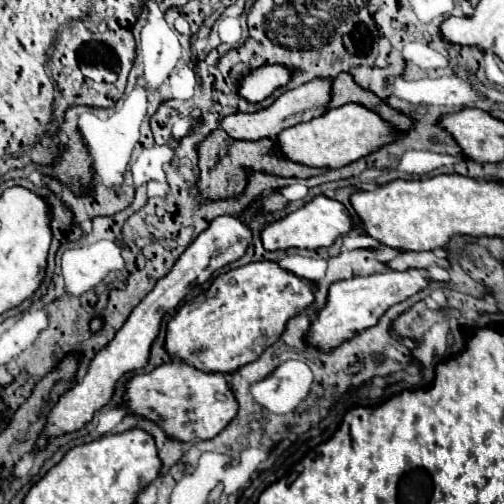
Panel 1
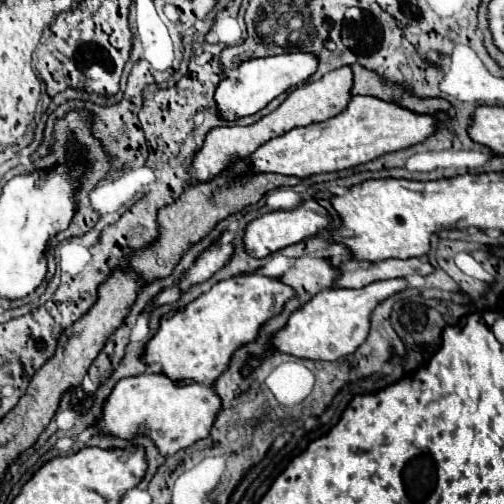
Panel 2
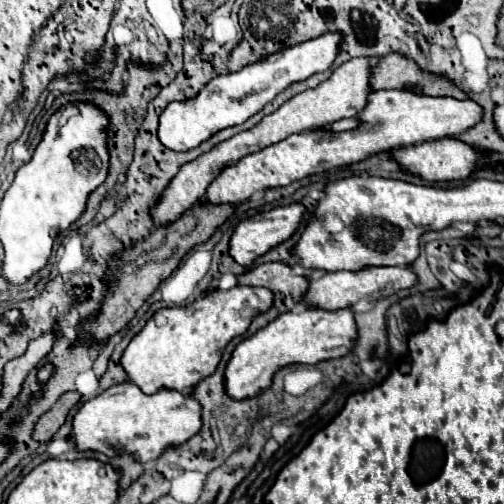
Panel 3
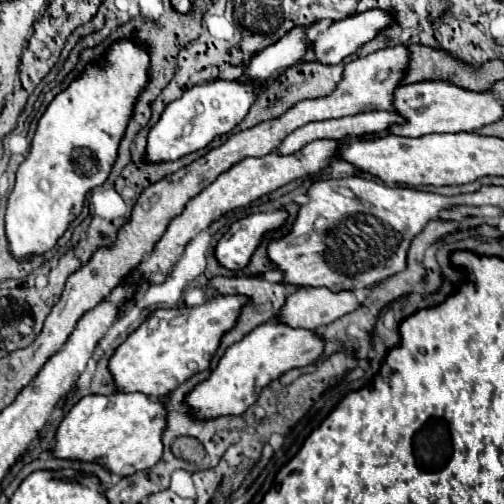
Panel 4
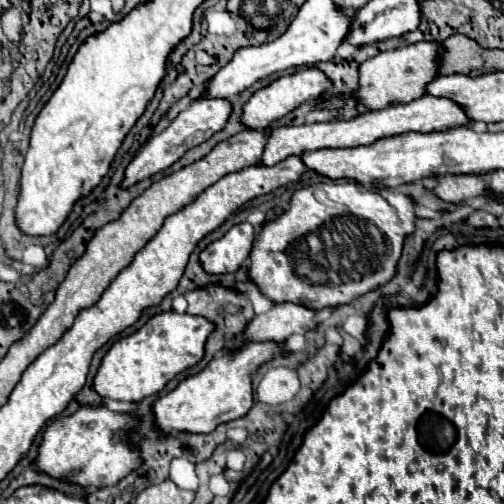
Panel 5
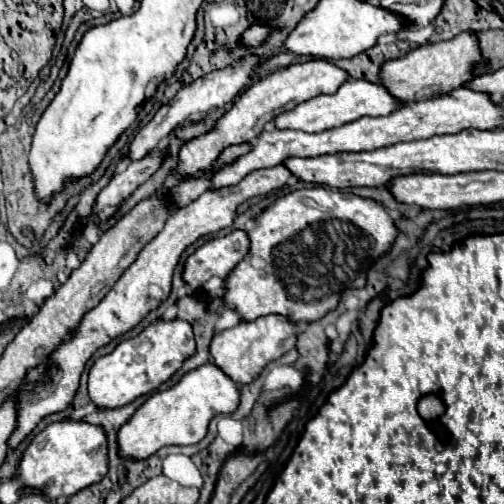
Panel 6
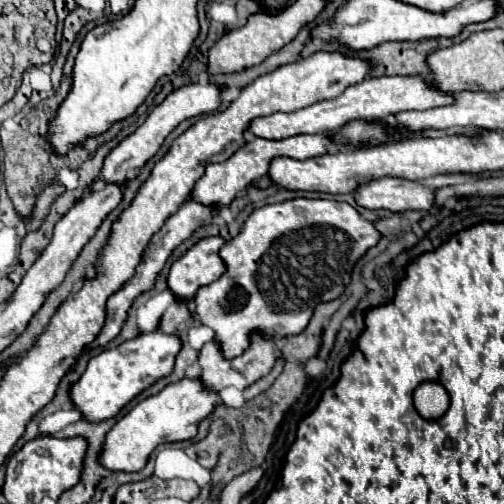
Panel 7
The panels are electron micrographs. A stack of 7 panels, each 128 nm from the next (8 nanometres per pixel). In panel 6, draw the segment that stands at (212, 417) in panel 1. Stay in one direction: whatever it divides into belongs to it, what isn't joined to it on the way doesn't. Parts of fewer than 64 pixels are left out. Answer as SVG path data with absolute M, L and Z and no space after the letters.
M54 422L34 436L16 468L20 488L40 490L46 498L72 496L102 480L106 468L106 436L100 426L86 422Z

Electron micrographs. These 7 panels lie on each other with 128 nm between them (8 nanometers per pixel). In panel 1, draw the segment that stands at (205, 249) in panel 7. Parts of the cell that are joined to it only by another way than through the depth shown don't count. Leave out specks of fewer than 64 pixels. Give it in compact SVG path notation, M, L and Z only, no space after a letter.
M316 196L308 204L298 208L296 212L290 212L288 216L266 224L262 228L262 232L260 232L260 238L262 238L264 250L322 248L322 246L330 246L338 236L346 234L350 230L350 226L352 226L352 218L350 218L348 210L340 202L330 200L326 196Z

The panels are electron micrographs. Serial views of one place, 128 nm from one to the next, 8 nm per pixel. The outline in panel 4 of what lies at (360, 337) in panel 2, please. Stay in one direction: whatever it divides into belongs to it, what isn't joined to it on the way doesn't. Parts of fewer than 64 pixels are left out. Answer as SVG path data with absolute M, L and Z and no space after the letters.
M278 320L264 322L224 352L208 380L204 380L204 384L196 384L196 388L188 392L188 400L184 400L184 404L192 408L192 416L204 416L204 420L208 420L208 416L242 416L270 380L282 376L286 370L312 364L322 354L322 346L324 342L316 332L290 328Z

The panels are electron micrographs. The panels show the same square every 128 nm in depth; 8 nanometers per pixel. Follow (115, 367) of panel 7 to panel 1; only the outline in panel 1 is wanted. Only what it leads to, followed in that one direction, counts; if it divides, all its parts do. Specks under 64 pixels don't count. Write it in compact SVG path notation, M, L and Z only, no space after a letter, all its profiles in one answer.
M262 260L262 262L252 262L246 266L234 268L226 274L216 276L212 286L206 292L186 302L176 312L176 316L168 322L168 328L166 328L164 350L168 352L170 358L178 358L194 368L200 368L202 372L230 374L240 366L256 360L268 346L272 346L284 332L286 322L294 314L304 310L312 300L314 300L314 294L312 294L310 282L282 270L276 262Z

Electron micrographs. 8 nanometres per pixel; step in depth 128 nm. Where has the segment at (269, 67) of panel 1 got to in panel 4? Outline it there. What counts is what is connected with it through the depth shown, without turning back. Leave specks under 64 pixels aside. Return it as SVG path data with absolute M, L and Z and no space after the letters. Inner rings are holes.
M372 8L338 20L312 42L314 56L322 64L338 64L374 40L382 30L396 26L396 22L396 14L382 8ZM214 80L202 86L194 86L182 94L182 98L174 100L166 106L156 126L152 126L148 134L148 146L144 154L144 162L148 164L164 164L178 160L190 152L206 148L216 136L228 134L240 120L246 116L250 104L256 98L256 84L240 84Z

